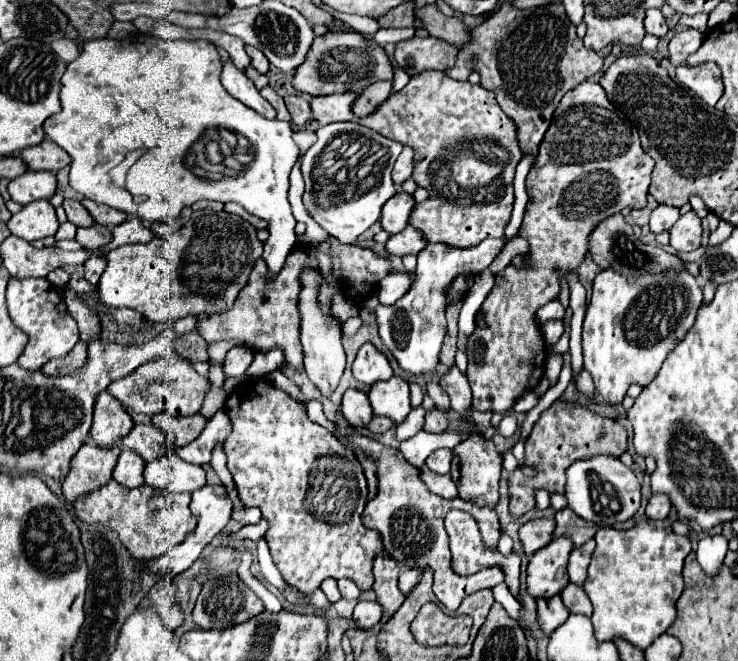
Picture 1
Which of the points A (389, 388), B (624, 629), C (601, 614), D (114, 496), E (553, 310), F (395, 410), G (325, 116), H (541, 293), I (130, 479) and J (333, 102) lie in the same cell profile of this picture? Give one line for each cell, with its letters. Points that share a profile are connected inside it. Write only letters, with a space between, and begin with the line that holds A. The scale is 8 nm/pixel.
A F
B C
D
E
G J
H
I

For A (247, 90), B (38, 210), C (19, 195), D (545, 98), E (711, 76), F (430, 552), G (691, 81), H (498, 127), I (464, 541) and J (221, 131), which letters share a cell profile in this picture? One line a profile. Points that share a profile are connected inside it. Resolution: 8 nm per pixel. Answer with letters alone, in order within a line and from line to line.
A
B
C
D
E G
F
H
I
J

